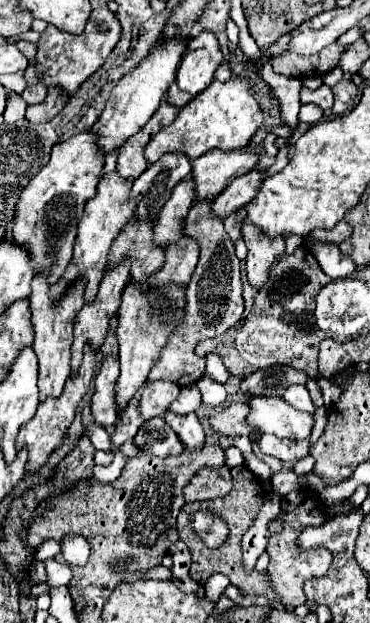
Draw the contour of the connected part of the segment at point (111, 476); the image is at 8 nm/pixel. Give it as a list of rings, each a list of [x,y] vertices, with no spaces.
[[[118,450],[114,452],[114,462],[110,464],[110,466],[94,466],[94,478],[98,480],[98,482],[102,482],[102,484],[110,484],[110,482],[114,482],[118,476],[120,476],[120,472],[122,472],[122,466],[126,464],[126,456],[122,456]]]

